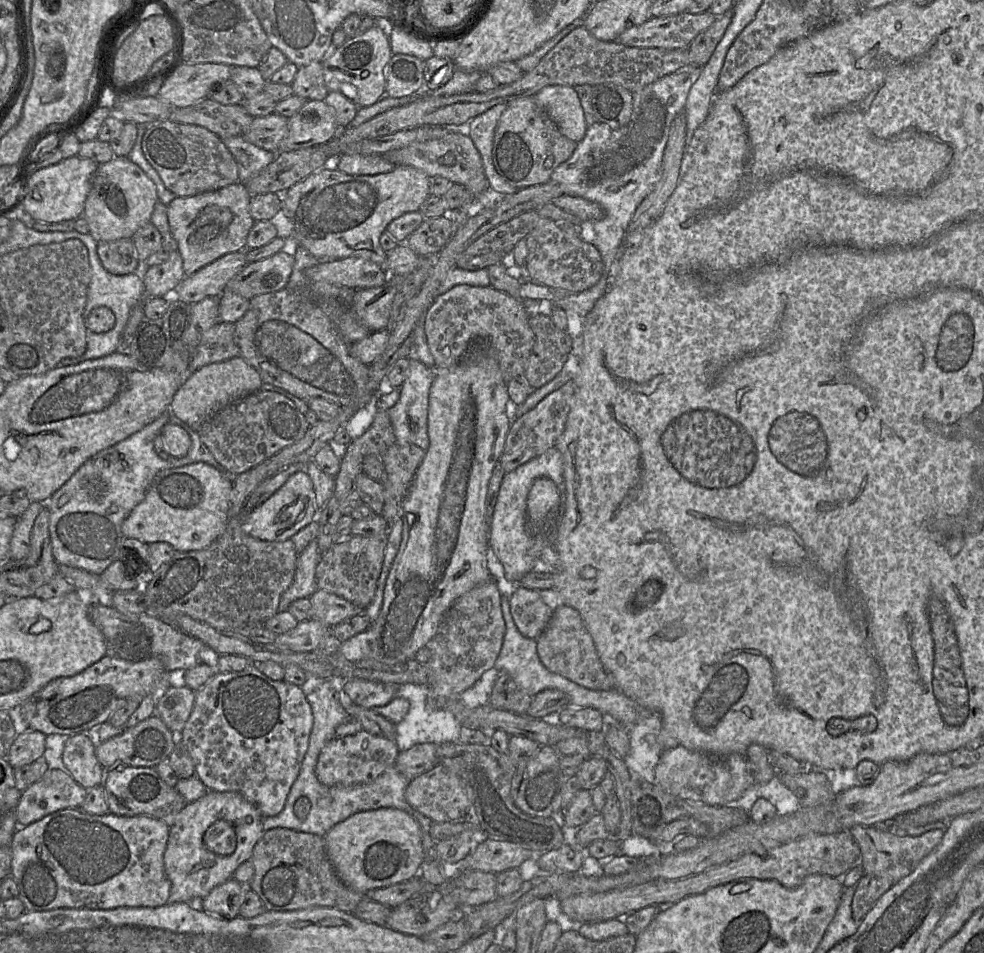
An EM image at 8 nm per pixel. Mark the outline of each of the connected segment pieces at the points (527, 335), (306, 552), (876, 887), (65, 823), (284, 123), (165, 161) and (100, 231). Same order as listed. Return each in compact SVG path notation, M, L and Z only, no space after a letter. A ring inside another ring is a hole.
M460 284L436 297L424 318L424 331L434 358L434 370L449 368L465 355L475 338L489 343L504 381L524 375L535 336L528 323L527 310L519 300L493 287Z
M315 538L298 556L294 580L280 597L279 612L287 611L292 602L309 598L318 590L316 568L321 559L322 554Z
M864 874L855 886L852 900L852 917L860 924L880 897L893 887L890 878Z
M62 809L49 814L26 827L18 827L11 843L11 877L19 888L18 898L26 911L47 911L60 908L106 910L117 907L149 907L155 908L170 902L170 882L164 869L164 852L169 837L169 827L161 820L149 816L119 816L111 812L103 815L88 814L81 810Z
M277 114L255 117L243 136L257 147L277 155L281 141L288 134L288 119Z
M171 120L156 121L148 125L142 151L157 171L167 189L185 197L224 188L239 181L237 163L216 134L208 129Z
M115 157L99 164L91 179L91 189L84 206L90 235L99 241L132 238L135 232L151 221L155 204L159 201L156 185L146 173L127 157Z

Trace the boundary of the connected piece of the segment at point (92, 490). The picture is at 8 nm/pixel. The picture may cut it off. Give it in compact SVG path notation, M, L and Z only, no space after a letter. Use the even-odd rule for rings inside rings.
M170 411L165 412L143 429L123 441L89 458L70 479L44 503L50 513L49 534L54 560L59 565L79 568L96 575L101 575L120 555L120 561L123 561L125 559L125 549L122 544L125 537L121 529L122 523L131 511L144 499L147 489L155 475L161 470L183 467L196 462L204 462L213 466L232 482L236 479L237 475L229 472L217 462L212 453L201 441L198 432L192 430ZM167 423L180 426L190 435L192 446L186 456L182 458L171 457L165 460L160 458L155 452L154 439L161 434L162 428Z

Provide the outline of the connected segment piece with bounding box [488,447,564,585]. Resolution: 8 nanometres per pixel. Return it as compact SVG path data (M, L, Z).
M551 447L541 455L504 474L489 527L489 548L502 564L507 582L515 585L519 585L519 581L524 574L538 569L543 548L551 546L550 538L533 538L529 535L526 512L527 497L533 482L540 477L551 479L559 487L563 501L562 455L557 448Z

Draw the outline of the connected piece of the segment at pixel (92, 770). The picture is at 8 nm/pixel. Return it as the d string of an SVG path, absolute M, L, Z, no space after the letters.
M83 734L66 739L63 751L63 768L87 790L103 784L107 771L95 755L95 745Z

